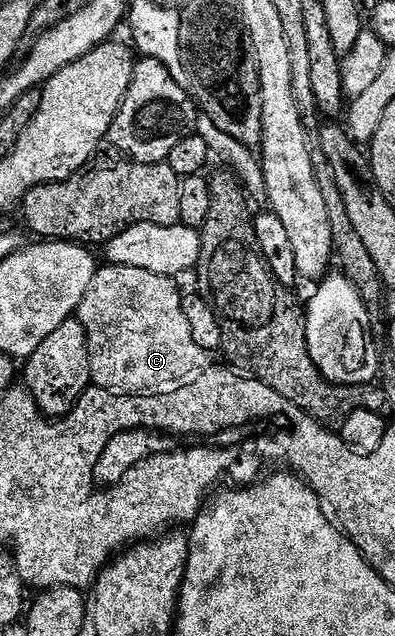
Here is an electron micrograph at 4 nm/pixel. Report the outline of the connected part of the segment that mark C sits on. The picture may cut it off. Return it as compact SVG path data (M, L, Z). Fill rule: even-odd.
M107 264L96 271L77 313L77 319L85 326L89 370L94 387L120 396L162 394L175 392L206 377L213 360L205 350L201 350L201 346L197 346L193 338L193 329L183 309L184 293L179 292L175 284L178 283L172 277L137 270L133 266Z

